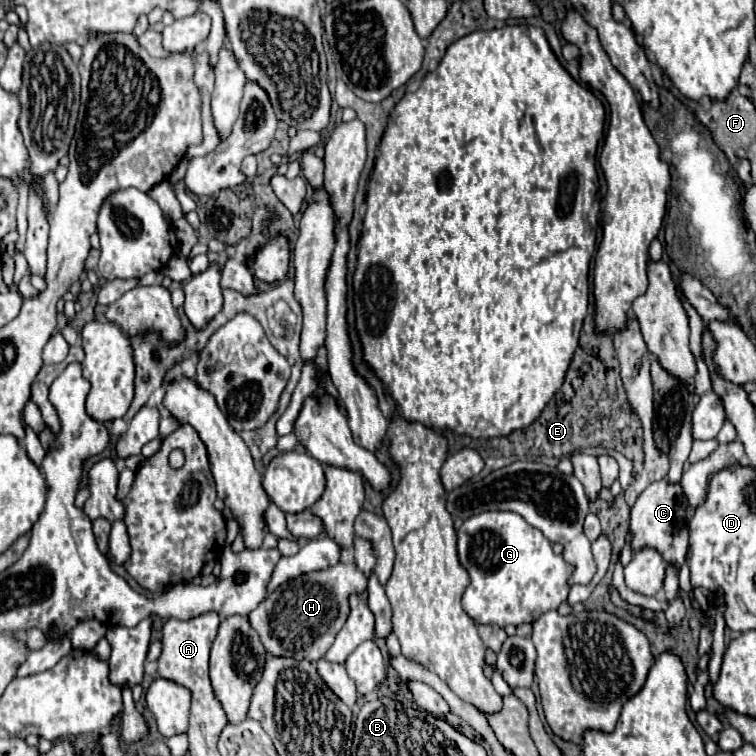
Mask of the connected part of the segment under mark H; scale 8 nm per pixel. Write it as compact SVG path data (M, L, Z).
M337 563L335 567L313 571L279 585L255 611L249 613L251 627L259 633L265 649L273 655L319 661L331 647L335 635L351 611L349 597L365 593L367 577L355 563Z

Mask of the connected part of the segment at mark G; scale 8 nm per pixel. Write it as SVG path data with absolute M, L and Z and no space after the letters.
M485 511L463 521L457 531L457 551L461 565L469 571L471 583L463 597L463 609L475 623L493 623L499 627L533 623L539 615L549 609L557 609L569 593L567 577L571 575L571 565L555 555L549 539L535 527L531 527L521 515L511 511Z

